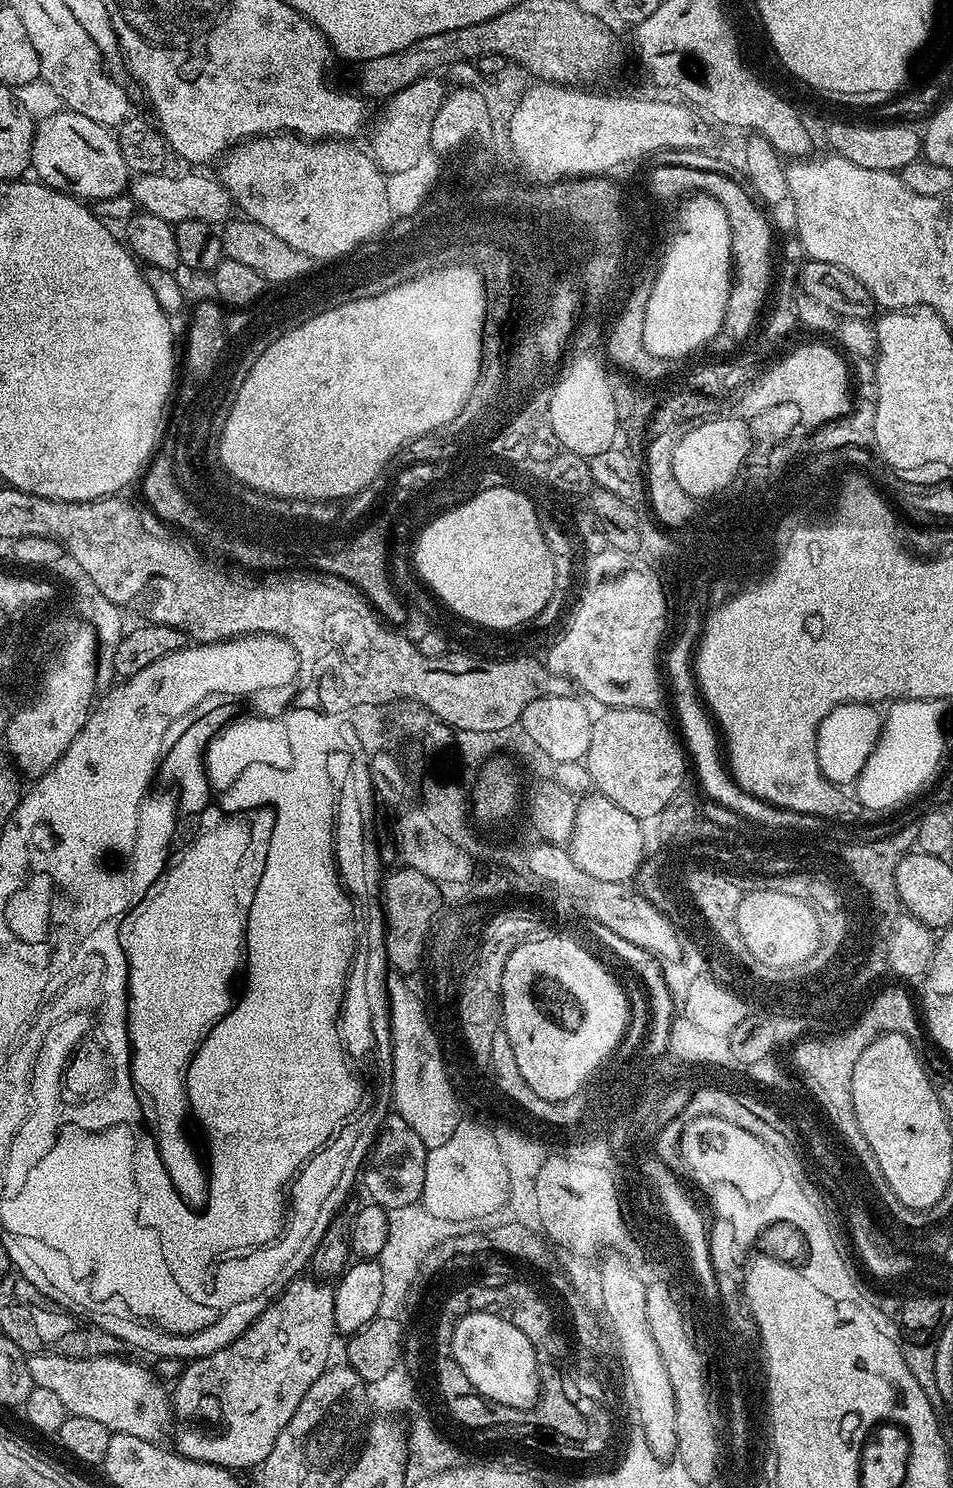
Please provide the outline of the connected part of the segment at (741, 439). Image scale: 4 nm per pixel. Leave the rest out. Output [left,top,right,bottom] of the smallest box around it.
[672,416,754,497]

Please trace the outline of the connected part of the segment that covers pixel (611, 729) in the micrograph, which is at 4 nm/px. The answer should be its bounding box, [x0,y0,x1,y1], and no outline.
[584,708,688,822]

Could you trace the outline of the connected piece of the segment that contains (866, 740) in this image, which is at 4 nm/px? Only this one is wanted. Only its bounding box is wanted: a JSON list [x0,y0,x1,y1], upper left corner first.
[816,704,883,786]

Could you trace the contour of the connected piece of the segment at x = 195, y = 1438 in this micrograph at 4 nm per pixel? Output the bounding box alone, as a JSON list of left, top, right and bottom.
[170,1278,337,1470]

